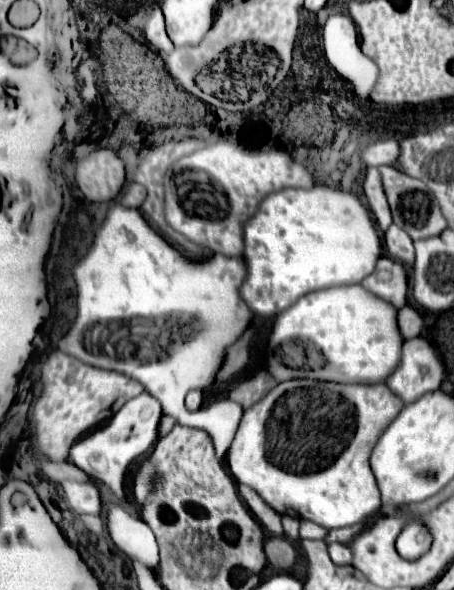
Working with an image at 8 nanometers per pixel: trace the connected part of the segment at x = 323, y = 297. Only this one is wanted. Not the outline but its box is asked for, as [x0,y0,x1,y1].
[267,285,403,383]

